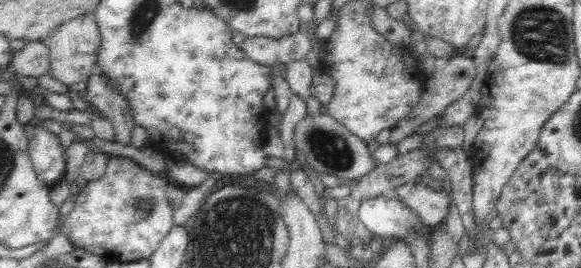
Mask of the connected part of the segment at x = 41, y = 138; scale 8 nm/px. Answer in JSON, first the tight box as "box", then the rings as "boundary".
{"box":[24,119,67,188],"boundary":[[[35,119],[24,125],[24,132],[28,139],[27,151],[39,181],[49,188],[59,183],[59,179],[64,179],[67,165],[59,136]]]}

